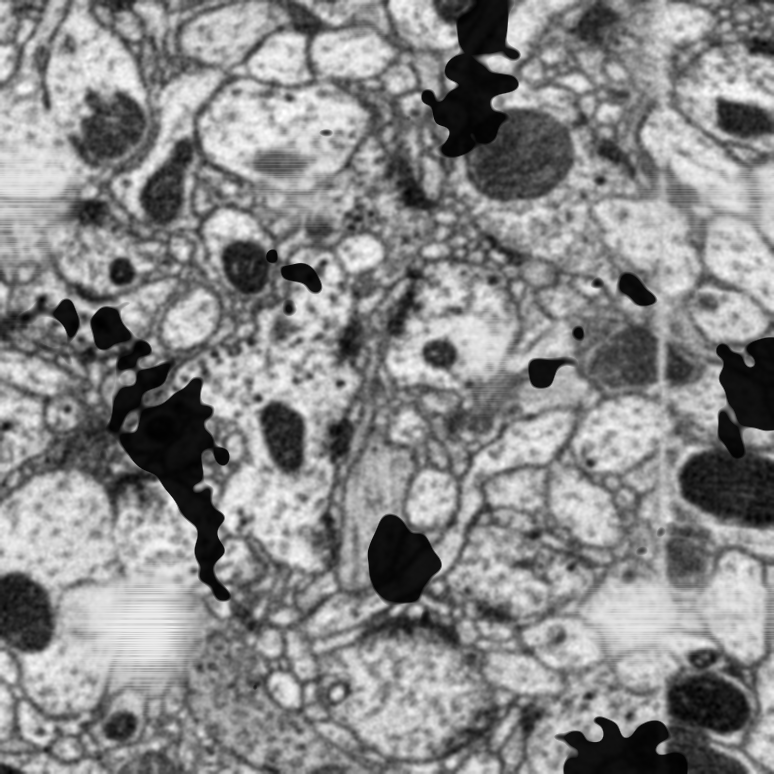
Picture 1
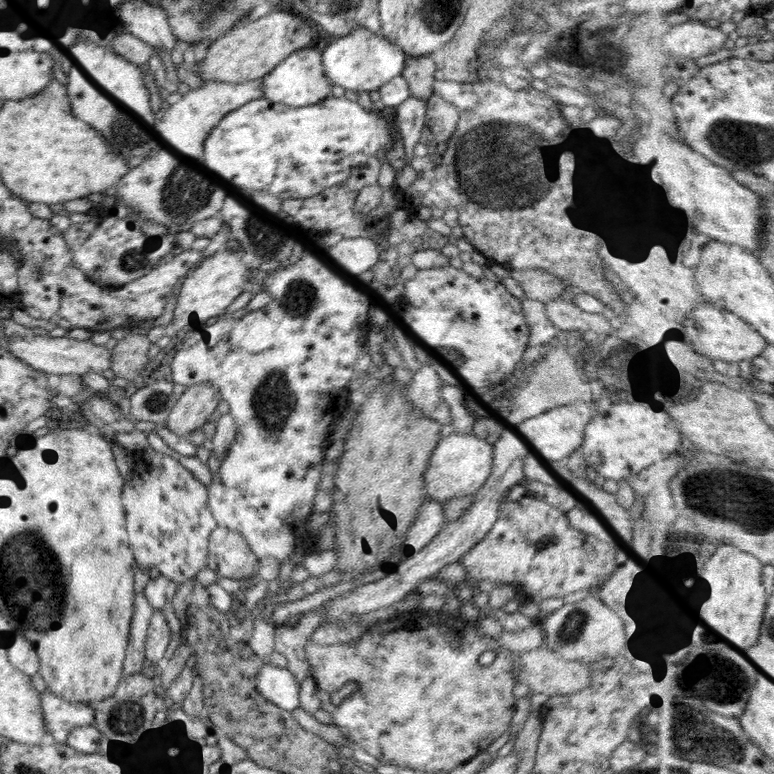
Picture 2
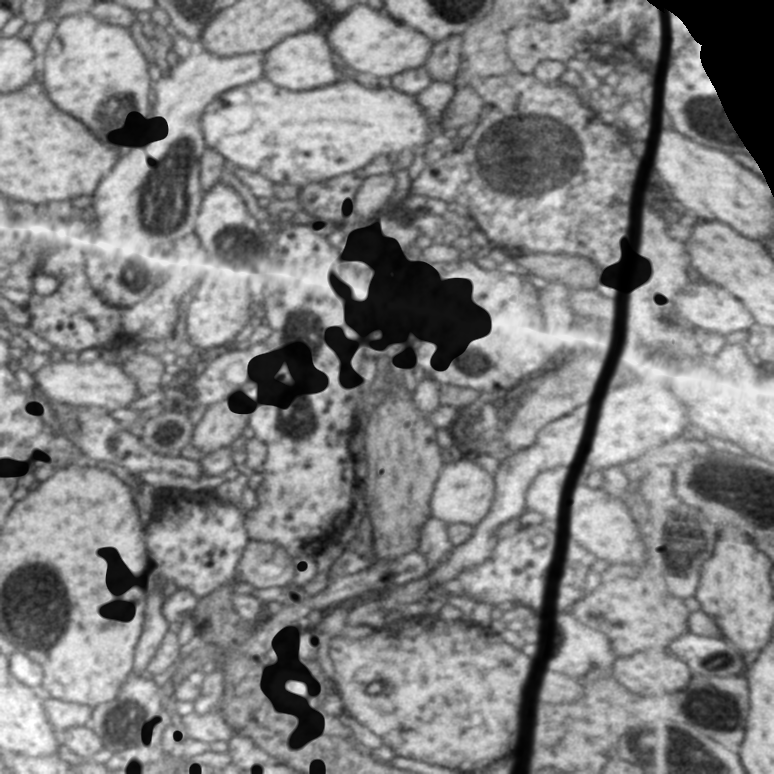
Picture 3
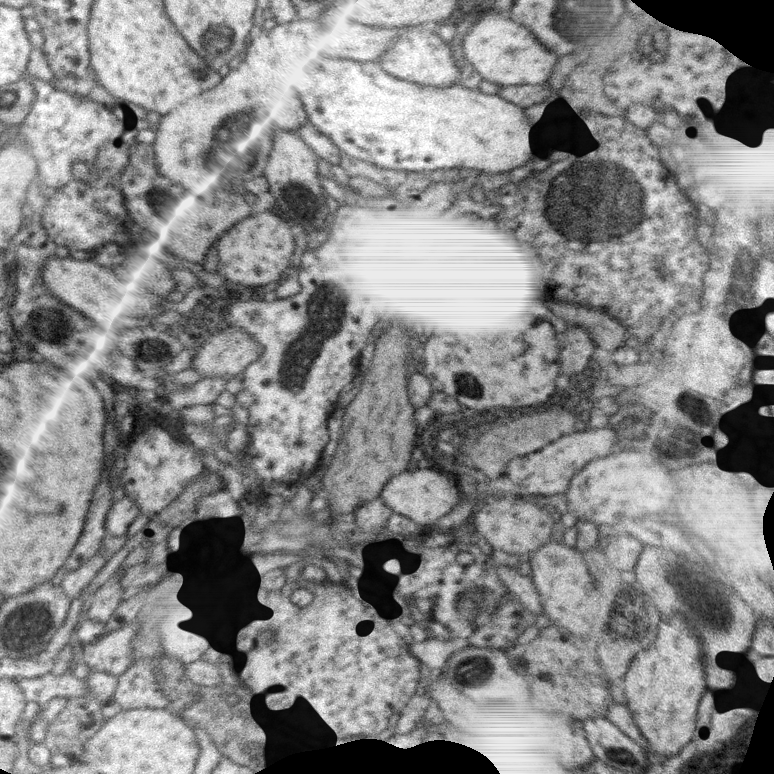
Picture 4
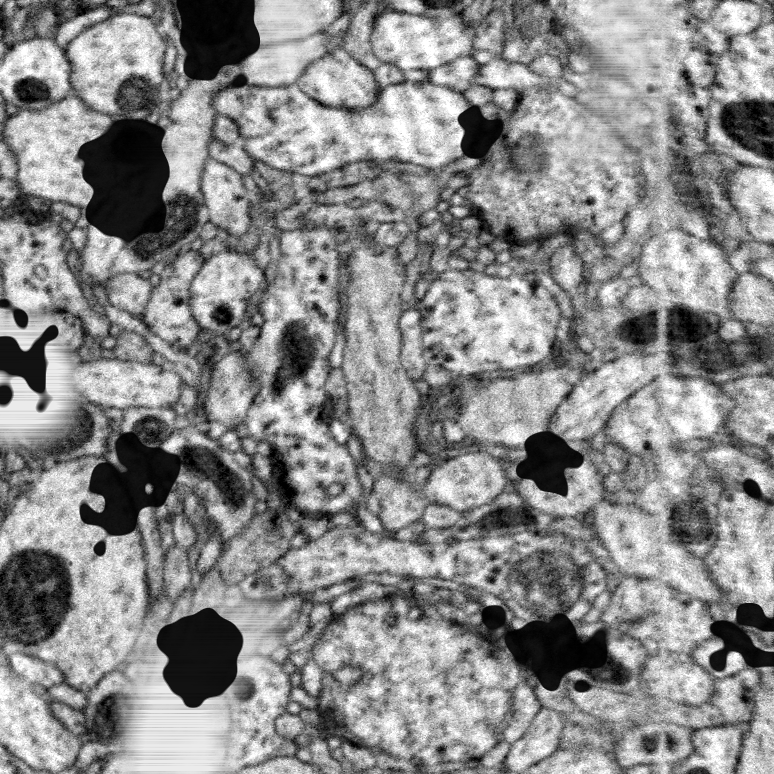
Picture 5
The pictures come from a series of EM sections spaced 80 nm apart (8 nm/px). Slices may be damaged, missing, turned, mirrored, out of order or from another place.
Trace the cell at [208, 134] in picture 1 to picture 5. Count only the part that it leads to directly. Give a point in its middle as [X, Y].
[420, 123]

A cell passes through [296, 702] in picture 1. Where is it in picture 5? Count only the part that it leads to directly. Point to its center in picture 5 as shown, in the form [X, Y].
[258, 691]

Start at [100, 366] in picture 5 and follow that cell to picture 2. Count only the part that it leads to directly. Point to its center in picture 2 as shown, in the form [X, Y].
[61, 356]

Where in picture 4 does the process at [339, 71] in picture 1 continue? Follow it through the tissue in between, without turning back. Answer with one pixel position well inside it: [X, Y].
[504, 52]

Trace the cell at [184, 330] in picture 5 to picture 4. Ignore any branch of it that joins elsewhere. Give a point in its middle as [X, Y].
[87, 217]

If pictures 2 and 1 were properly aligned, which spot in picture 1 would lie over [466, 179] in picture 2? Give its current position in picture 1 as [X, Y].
[481, 169]

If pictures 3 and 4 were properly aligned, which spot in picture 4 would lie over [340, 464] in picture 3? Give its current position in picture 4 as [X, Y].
[313, 431]

